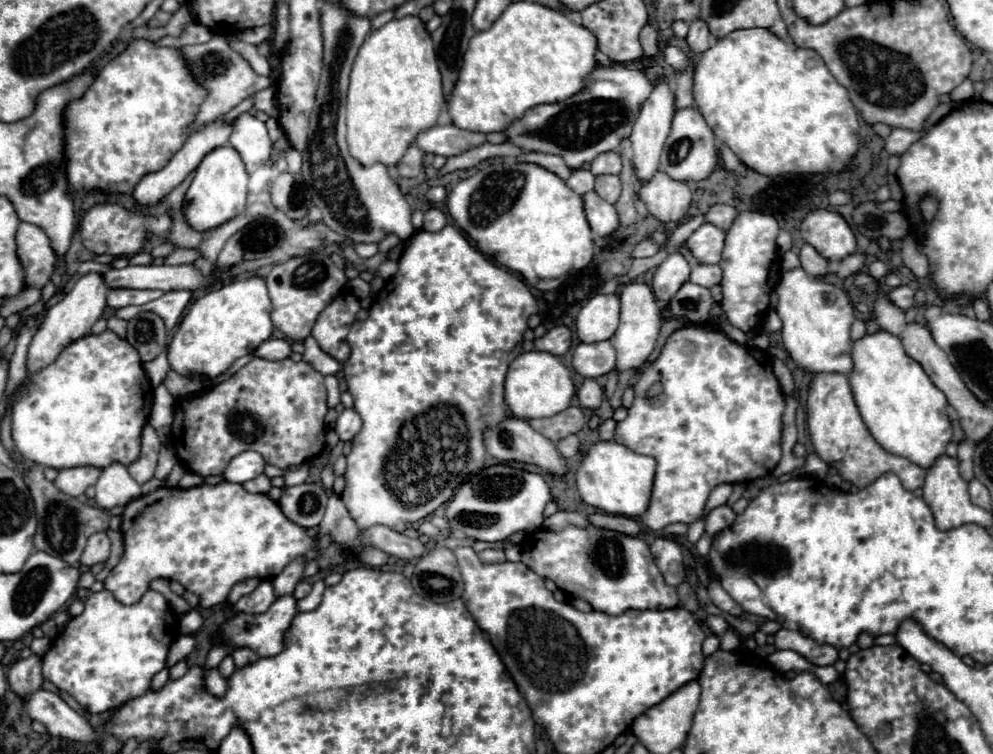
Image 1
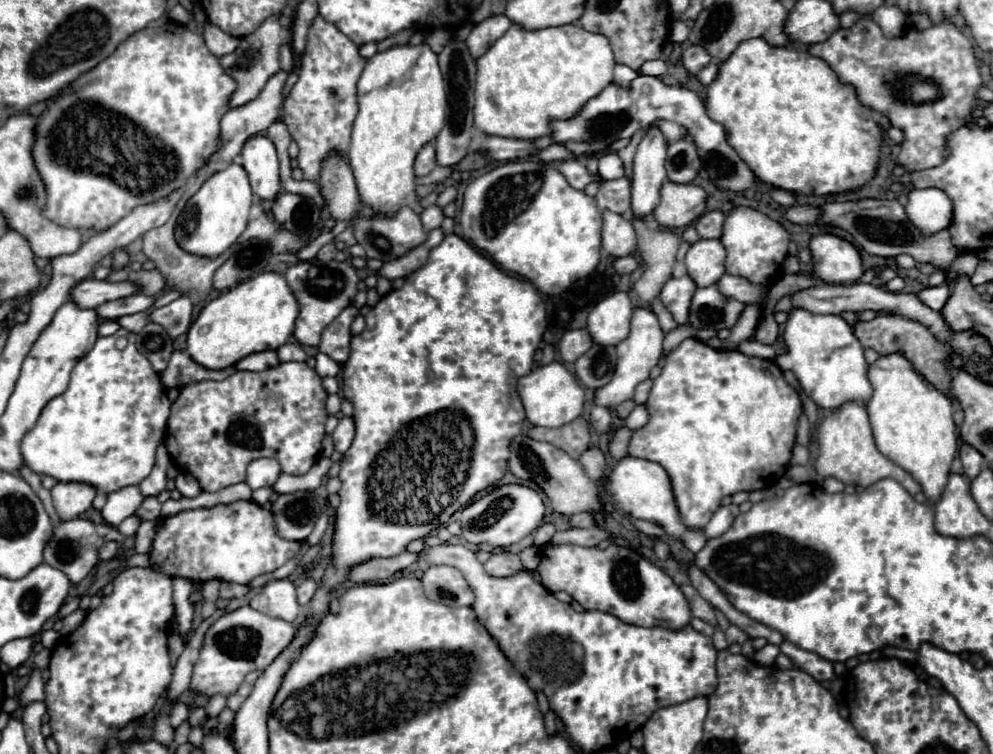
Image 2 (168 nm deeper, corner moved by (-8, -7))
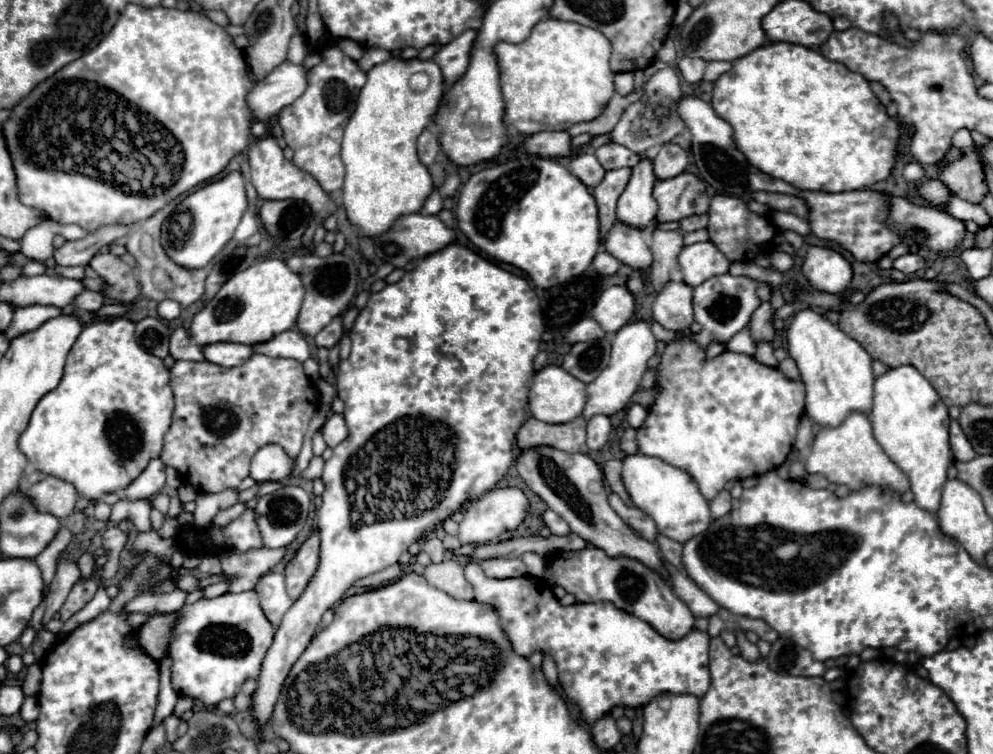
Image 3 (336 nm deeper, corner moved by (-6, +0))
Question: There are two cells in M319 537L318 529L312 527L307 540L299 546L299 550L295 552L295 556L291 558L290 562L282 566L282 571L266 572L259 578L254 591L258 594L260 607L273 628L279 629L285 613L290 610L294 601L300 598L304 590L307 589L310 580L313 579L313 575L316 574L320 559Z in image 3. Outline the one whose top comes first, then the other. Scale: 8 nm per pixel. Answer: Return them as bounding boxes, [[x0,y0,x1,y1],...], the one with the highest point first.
[[282,527,319,601],[254,570,294,629]]

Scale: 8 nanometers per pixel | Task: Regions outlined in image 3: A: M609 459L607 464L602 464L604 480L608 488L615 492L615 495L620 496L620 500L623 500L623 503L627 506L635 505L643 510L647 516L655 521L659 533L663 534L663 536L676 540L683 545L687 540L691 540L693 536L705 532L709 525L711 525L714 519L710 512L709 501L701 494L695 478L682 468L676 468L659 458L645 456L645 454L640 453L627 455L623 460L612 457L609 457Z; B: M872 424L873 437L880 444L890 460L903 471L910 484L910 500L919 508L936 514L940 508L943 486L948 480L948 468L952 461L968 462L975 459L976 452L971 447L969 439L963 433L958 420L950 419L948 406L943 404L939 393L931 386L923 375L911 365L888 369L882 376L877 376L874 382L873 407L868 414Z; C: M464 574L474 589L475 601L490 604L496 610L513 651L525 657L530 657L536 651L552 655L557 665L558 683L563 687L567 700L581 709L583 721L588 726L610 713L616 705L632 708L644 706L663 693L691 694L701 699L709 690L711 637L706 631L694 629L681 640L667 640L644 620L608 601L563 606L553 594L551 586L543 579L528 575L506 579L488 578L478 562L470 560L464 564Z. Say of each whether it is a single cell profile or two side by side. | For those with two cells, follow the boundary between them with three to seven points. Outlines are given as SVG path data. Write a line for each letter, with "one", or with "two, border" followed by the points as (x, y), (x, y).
A: two, border (622, 460), (621, 479), (632, 504)
B: two, border (951, 419), (948, 426), (948, 442), (954, 459)
C: one

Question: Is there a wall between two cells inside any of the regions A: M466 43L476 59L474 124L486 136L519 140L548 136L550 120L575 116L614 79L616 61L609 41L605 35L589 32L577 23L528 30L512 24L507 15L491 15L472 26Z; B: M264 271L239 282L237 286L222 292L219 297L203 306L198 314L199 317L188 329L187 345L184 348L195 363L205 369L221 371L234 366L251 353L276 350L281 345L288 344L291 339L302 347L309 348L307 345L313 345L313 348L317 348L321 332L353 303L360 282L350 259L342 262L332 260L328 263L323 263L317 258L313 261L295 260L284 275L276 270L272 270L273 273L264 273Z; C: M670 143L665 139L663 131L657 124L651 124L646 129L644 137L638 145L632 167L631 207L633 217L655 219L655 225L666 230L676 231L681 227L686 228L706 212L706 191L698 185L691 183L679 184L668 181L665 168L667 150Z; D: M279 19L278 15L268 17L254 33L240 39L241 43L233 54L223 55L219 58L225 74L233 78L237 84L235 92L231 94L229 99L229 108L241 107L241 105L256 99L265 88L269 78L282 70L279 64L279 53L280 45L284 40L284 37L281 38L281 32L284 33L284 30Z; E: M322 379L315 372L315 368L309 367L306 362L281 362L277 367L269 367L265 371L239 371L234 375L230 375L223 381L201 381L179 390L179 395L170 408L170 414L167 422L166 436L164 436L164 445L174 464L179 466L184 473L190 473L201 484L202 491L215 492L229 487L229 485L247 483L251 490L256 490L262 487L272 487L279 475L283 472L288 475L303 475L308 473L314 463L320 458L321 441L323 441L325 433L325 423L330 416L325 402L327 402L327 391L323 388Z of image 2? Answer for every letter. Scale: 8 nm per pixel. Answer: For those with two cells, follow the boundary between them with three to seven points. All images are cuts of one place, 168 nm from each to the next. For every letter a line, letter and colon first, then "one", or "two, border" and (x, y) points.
A: two, border (512, 24), (494, 42), (476, 59)
B: two, border (283, 275), (297, 304), (297, 314), (291, 333), (293, 338)
C: two, border (667, 179), (660, 187), (659, 200), (652, 210), (650, 217)
D: one
E: two, border (281, 472), (278, 463), (272, 457), (255, 458), (245, 469), (244, 481)

